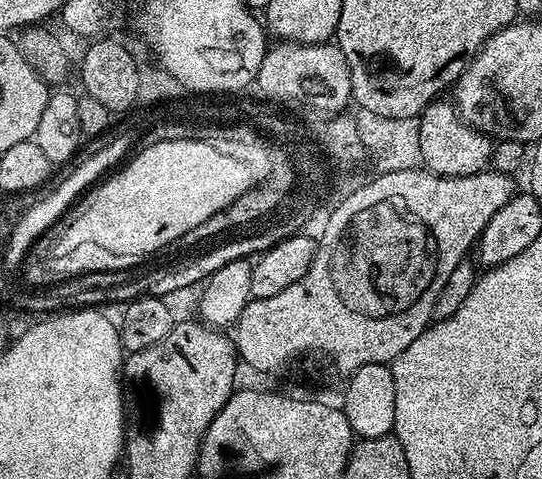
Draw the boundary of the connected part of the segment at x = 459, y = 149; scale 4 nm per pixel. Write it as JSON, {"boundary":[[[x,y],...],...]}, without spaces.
{"boundary":[[[435,99],[417,118],[420,133],[421,168],[441,177],[463,177],[481,173],[491,164],[495,142],[464,121],[449,100]]]}

